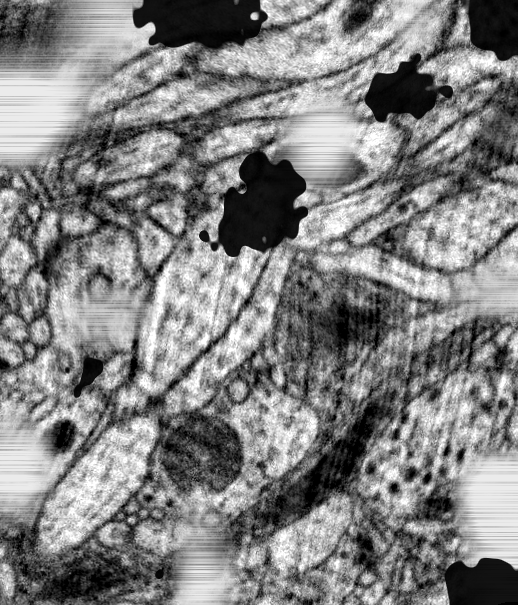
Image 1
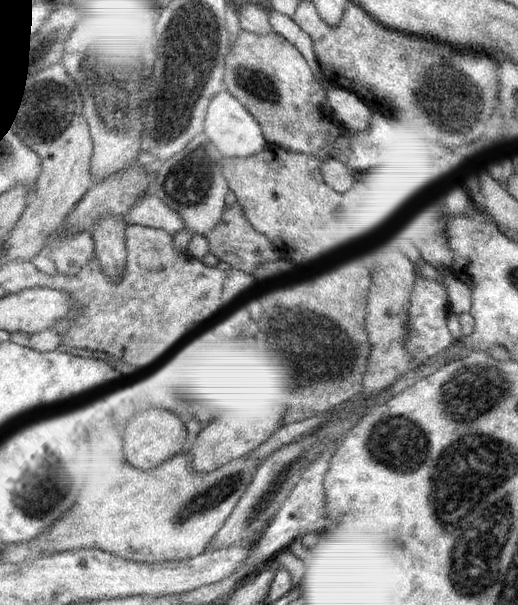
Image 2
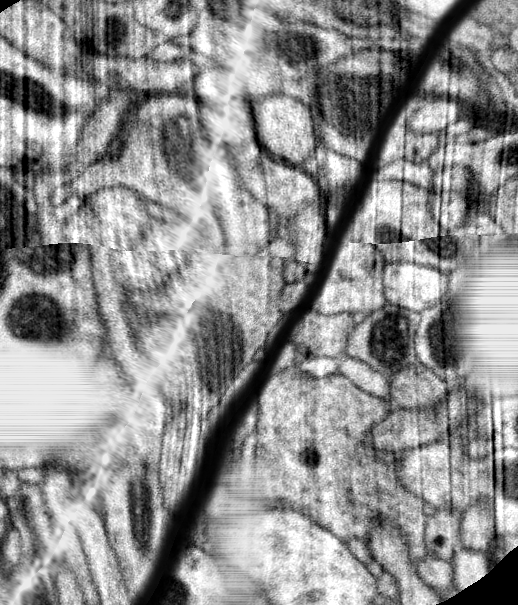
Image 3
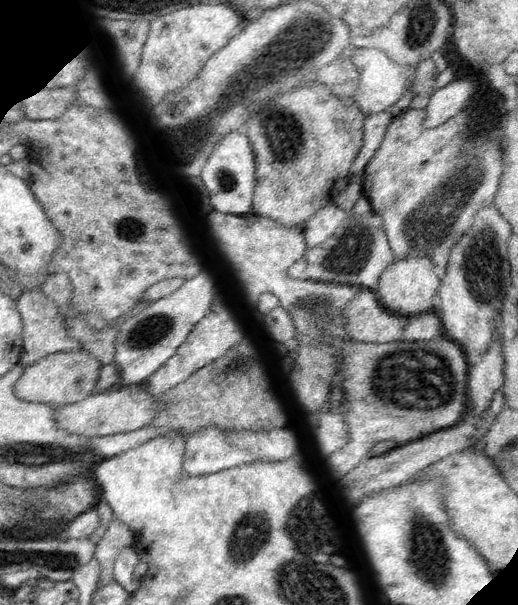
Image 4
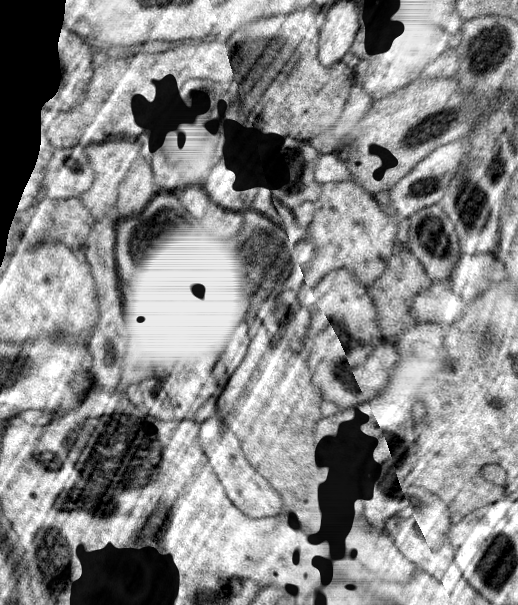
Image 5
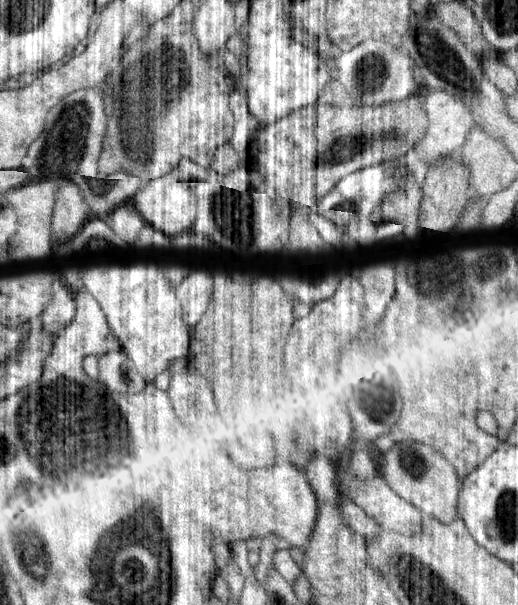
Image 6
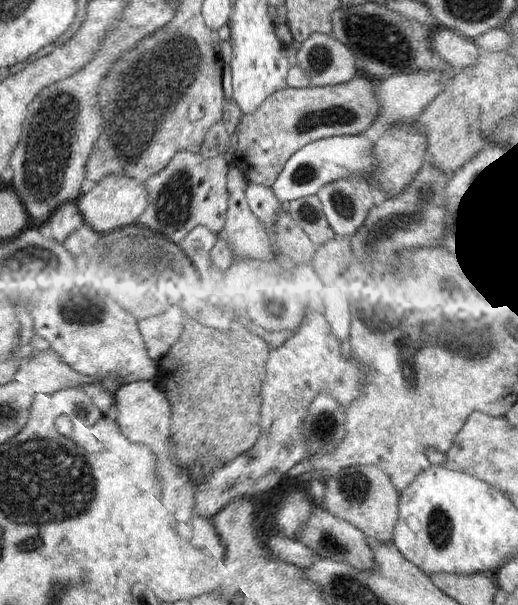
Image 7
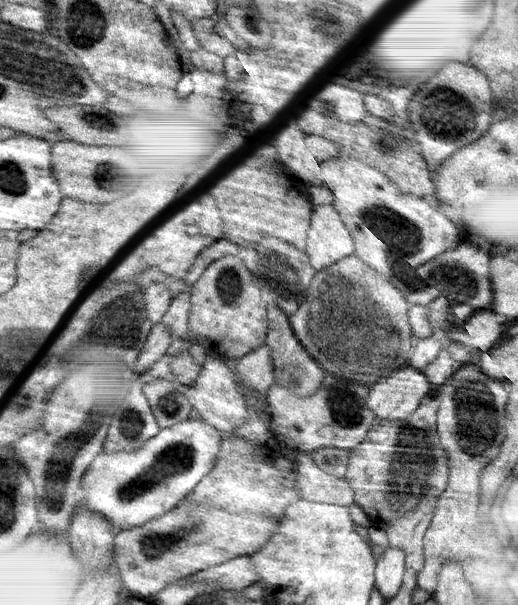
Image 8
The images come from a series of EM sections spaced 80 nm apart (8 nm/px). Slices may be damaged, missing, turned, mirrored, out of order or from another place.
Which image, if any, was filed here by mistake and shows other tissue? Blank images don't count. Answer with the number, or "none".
1

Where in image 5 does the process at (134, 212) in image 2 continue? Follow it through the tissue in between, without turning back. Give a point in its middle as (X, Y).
(441, 306)

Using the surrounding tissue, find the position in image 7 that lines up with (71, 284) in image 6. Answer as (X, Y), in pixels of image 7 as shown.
(21, 333)

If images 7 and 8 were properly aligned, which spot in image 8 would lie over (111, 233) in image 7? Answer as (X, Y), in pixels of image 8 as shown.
(394, 365)

